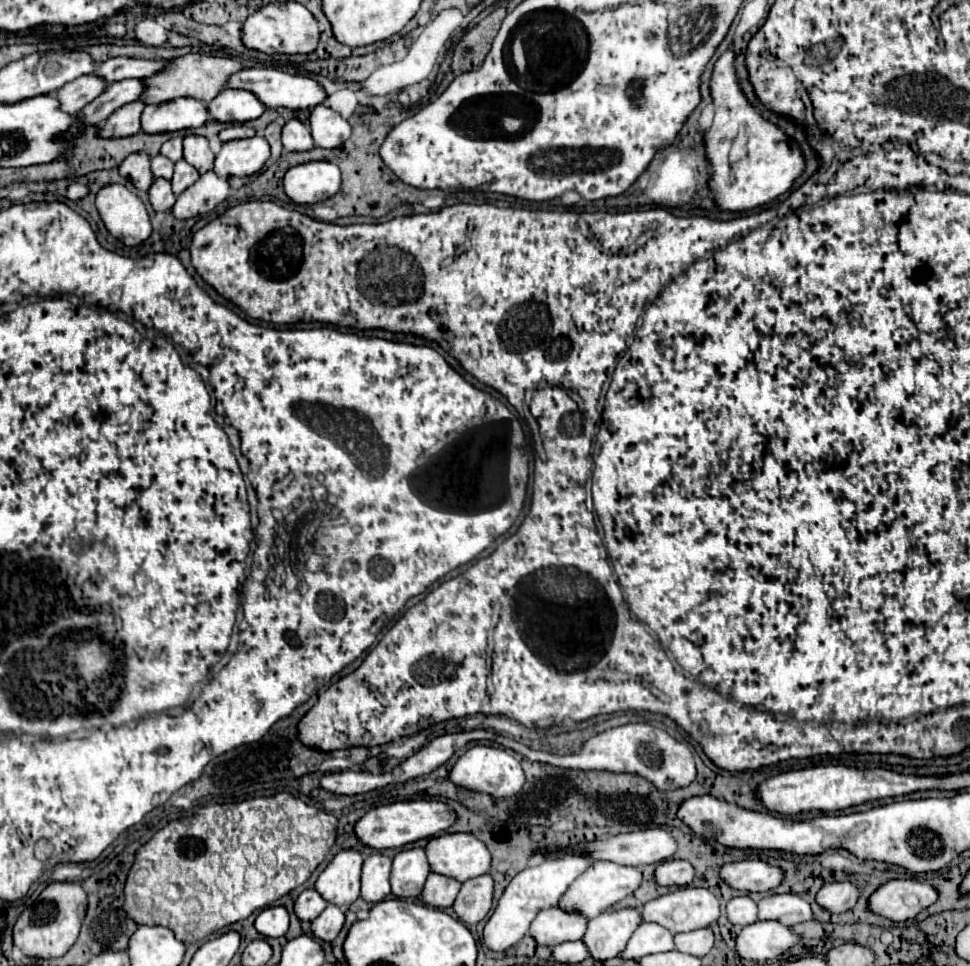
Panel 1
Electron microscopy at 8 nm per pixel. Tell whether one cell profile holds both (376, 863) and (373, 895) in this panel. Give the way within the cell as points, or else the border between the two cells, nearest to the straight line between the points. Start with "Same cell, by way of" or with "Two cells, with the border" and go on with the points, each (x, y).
Same cell, by way of (370, 878)

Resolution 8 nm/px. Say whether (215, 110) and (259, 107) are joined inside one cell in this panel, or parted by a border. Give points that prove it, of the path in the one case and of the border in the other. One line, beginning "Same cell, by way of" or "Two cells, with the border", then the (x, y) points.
Same cell, by way of (237, 106)

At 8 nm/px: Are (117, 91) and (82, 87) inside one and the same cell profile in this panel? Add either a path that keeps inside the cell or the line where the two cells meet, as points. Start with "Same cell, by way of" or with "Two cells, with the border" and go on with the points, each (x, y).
Two cells, with the border (78, 115), (85, 106), (91, 105), (95, 98), (98, 98), (107, 90), (109, 83)

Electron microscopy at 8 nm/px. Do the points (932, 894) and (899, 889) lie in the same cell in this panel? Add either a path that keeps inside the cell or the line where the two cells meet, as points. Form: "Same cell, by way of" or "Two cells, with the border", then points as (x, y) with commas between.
Same cell, by way of (916, 890)

